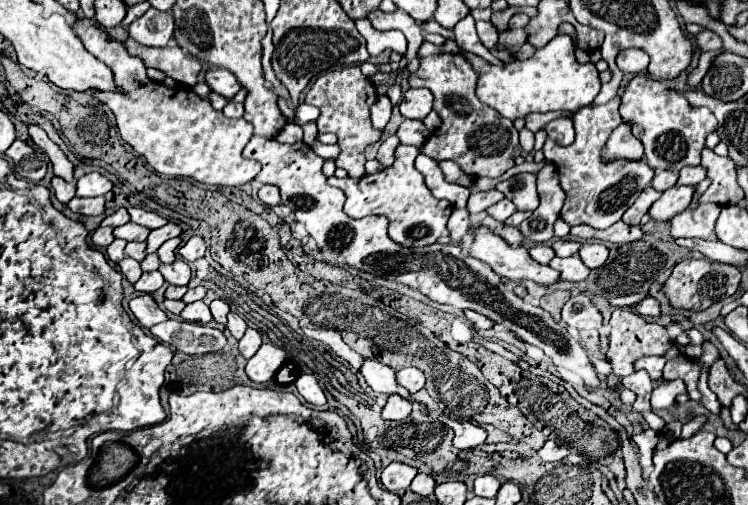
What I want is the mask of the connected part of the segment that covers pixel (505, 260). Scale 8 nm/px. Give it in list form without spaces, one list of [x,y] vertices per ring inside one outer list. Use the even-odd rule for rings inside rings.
[[[479,227],[475,231],[471,255],[491,265],[497,275],[513,281],[531,279],[537,285],[545,287],[555,285],[559,281],[559,271],[551,269],[549,265],[535,263],[535,259],[531,259],[529,251],[523,245],[509,245],[499,235],[491,233],[487,227]]]

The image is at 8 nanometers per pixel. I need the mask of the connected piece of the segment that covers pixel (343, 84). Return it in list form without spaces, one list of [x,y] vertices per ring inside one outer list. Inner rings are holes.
[[[345,66],[341,71],[327,71],[321,75],[313,87],[309,89],[305,103],[319,107],[321,115],[317,119],[319,133],[335,133],[341,153],[337,157],[337,167],[343,167],[349,177],[363,177],[365,175],[365,147],[375,143],[381,137],[381,131],[373,129],[369,119],[369,109],[377,101],[375,85],[369,77],[361,73],[360,66]]]

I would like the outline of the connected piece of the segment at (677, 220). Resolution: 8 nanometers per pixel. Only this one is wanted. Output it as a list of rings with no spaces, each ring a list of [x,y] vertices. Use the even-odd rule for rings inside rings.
[[[705,203],[705,205],[695,205],[691,209],[685,209],[683,213],[675,215],[671,219],[671,235],[677,237],[701,237],[705,241],[716,239],[714,225],[719,217],[719,205],[715,203]]]

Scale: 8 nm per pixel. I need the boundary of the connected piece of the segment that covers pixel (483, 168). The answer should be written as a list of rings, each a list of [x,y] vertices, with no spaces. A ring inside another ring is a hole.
[[[431,55],[421,59],[421,67],[409,75],[411,87],[427,87],[435,95],[433,109],[443,119],[441,127],[431,133],[421,153],[433,159],[451,159],[467,171],[467,175],[501,177],[515,167],[515,157],[521,155],[521,145],[513,121],[501,117],[491,107],[477,101],[475,95],[477,75],[463,57],[455,55]]]

